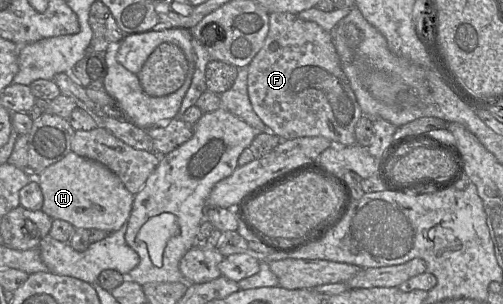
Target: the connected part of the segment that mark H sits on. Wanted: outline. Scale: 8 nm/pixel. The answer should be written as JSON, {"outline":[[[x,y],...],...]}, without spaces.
{"outline":[[[70,152],[48,166],[36,180],[43,195],[41,210],[51,219],[69,222],[75,230],[99,229],[113,233],[129,219],[134,195],[115,173],[97,161]]]}

